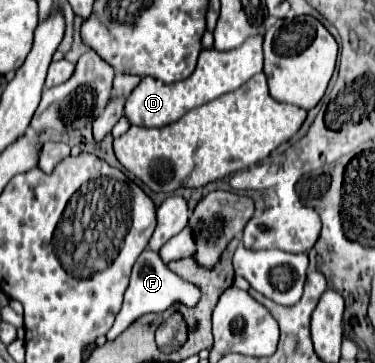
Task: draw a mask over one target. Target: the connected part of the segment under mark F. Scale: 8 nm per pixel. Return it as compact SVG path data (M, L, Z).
M146 248L134 268L132 268L132 276L130 276L130 286L124 294L124 304L120 308L120 312L116 314L116 320L114 320L114 326L108 330L106 338L108 340L114 340L120 332L124 332L136 318L148 314L148 312L166 312L168 308L180 304L180 306L186 306L186 308L194 308L200 300L200 288L196 284L190 284L186 280L182 280L178 274L174 274L160 258L158 252Z

